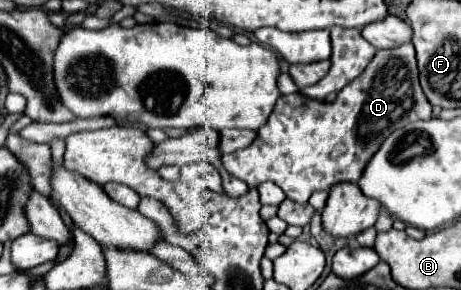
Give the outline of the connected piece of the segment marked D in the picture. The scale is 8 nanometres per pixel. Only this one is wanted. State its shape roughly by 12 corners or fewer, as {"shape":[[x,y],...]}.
{"shape":[[413,43],[335,103],[281,95],[223,167],[297,203],[357,183],[391,131],[431,119]]}

